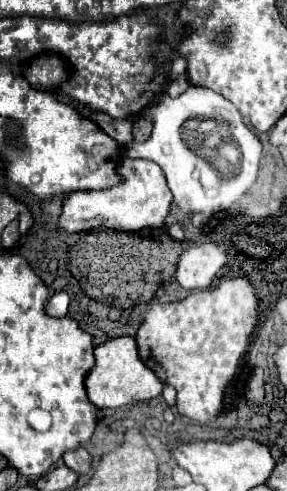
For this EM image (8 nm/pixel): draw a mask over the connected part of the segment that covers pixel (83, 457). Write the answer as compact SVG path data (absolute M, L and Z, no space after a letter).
M76 448L72 452L64 452L62 460L64 460L64 464L68 468L72 468L78 474L86 474L90 470L90 466L92 466L92 458L84 448Z

